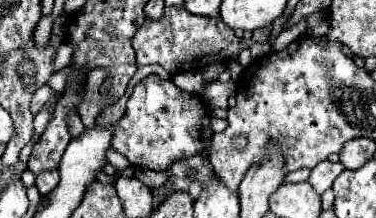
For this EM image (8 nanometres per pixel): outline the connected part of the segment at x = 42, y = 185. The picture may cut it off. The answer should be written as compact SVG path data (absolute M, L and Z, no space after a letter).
M58 169L41 172L41 174L37 176L37 182L35 182L35 186L39 188L39 194L41 194L41 196L47 196L49 192L53 192L53 190L57 188L57 184L59 184Z

